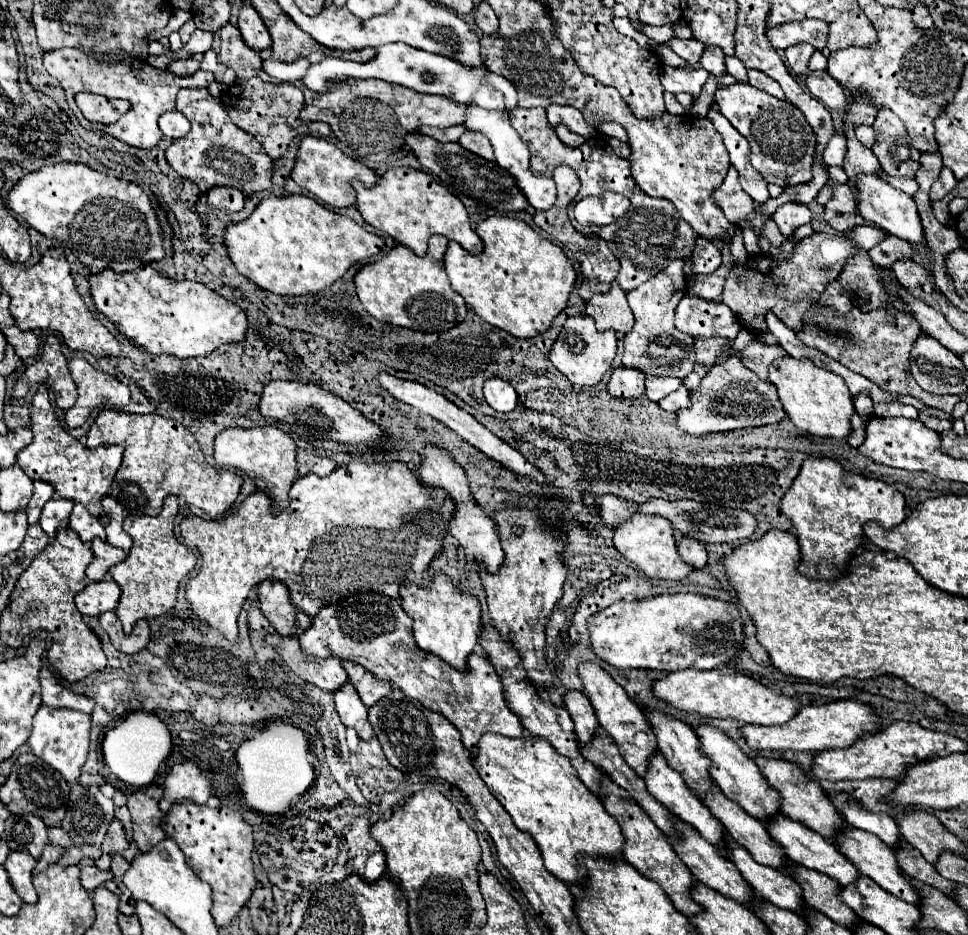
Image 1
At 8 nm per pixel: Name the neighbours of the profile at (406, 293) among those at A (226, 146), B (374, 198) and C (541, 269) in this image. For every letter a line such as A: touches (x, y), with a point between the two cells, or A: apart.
A: apart
B: touches (427, 244)
C: touches (449, 279)

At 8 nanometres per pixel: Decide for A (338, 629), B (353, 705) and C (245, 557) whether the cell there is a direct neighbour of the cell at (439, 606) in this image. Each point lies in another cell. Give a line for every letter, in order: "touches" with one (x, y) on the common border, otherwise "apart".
A: touches (430, 652)
B: apart
C: touches (408, 582)

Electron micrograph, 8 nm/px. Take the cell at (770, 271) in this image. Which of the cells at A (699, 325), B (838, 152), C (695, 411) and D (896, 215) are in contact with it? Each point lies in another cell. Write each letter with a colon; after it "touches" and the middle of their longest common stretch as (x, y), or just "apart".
A: touches (731, 310)
B: apart
C: touches (747, 329)
D: touches (882, 228)

